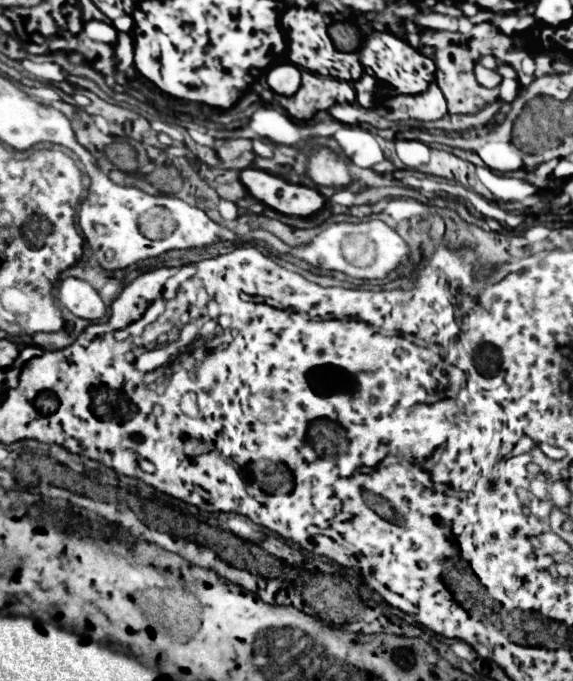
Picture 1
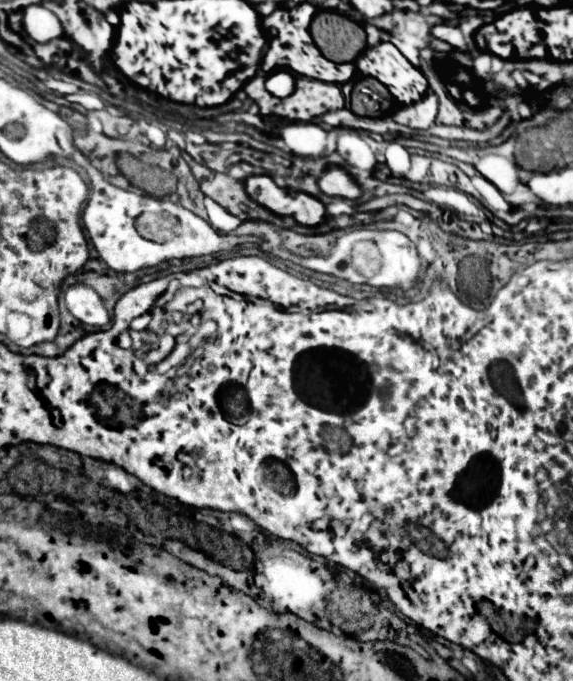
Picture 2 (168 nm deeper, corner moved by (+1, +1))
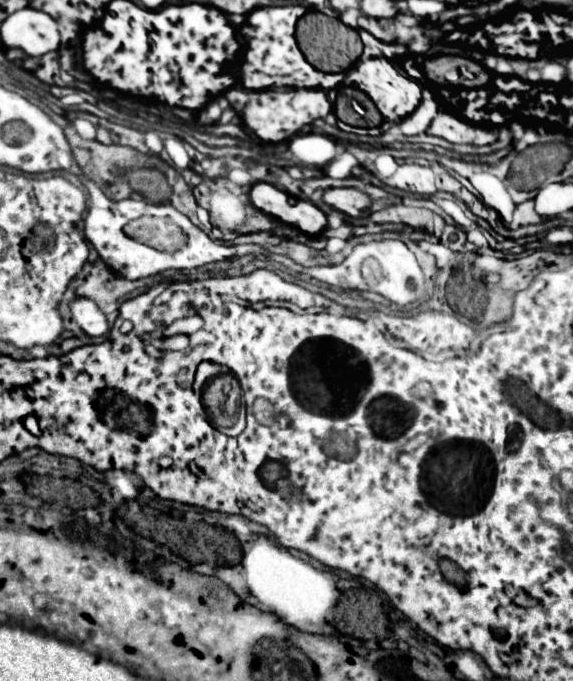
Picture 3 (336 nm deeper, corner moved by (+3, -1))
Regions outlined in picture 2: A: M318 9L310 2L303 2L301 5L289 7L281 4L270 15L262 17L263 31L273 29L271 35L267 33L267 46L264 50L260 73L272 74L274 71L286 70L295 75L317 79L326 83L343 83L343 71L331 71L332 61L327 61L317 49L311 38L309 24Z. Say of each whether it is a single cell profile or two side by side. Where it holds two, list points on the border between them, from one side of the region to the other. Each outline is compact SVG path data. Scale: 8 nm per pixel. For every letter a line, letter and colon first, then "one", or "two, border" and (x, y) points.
A: one

